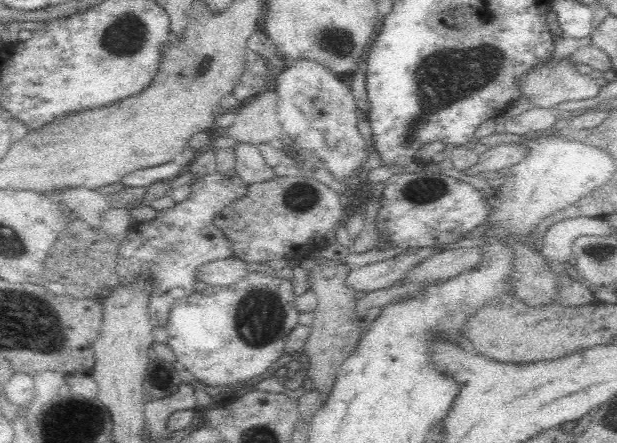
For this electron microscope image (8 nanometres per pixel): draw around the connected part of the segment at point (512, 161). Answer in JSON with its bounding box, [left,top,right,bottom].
[463,143,527,178]

